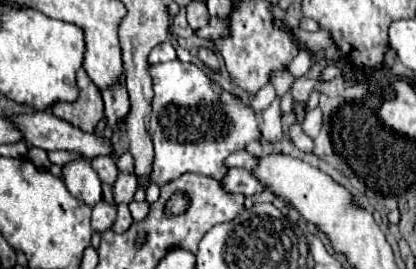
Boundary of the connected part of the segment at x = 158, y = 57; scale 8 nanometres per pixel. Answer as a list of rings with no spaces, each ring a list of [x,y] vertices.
[[[165,40],[165,42],[157,44],[157,46],[151,50],[151,54],[149,54],[149,64],[171,62],[171,60],[175,60],[175,58],[177,58],[177,56],[175,56],[175,48],[171,46],[169,40]]]

